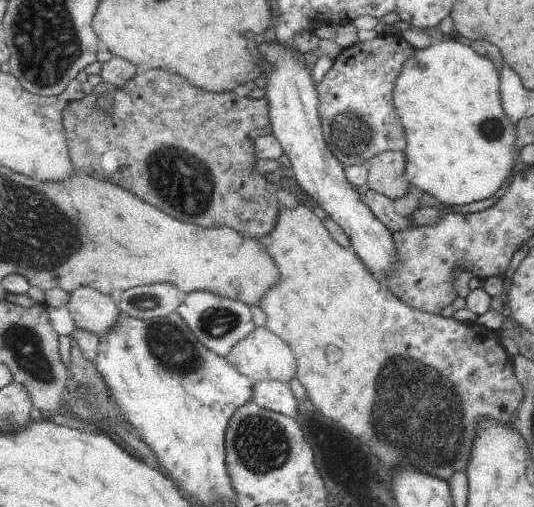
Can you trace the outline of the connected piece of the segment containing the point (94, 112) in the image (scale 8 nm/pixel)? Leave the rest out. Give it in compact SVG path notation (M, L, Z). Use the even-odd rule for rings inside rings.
M151 68L144 69L139 72L125 87L113 87L109 83L101 81L90 94L87 94L81 100L75 100L71 102L63 113L63 121L65 124L67 141L69 144L69 153L73 157L73 163L77 165L77 169L81 171L81 165L89 165L89 169L93 169L95 177L101 180L115 181L115 185L121 185L125 189L131 189L137 197L141 197L143 201L149 201L151 205L159 207L161 211L169 213L171 217L177 217L185 223L193 223L195 225L203 227L230 227L233 231L237 231L243 237L247 239L257 239L258 237L267 236L277 225L279 220L279 213L282 209L282 205L277 201L278 186L274 183L269 183L265 179L264 174L259 173L255 169L258 159L255 155L254 143L261 136L274 133L272 118L270 117L269 100L267 97L259 98L258 100L251 99L249 96L239 97L233 92L221 92L215 93L210 91L203 91L203 89L197 89L193 83L189 83L187 79L179 77L177 73L172 70L165 70L163 68ZM103 95L113 95L113 109L111 113L103 111L99 107L99 97ZM101 165L119 165L121 169L117 173L111 173L107 169L101 169Z

